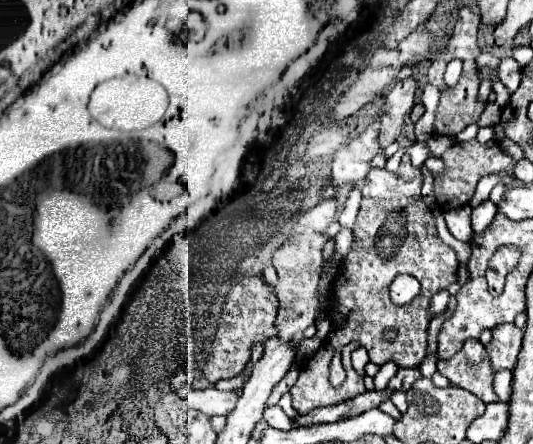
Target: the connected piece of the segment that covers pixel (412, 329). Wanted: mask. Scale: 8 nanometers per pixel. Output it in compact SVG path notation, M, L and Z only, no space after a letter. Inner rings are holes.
M404 154L400 168L396 172L372 168L362 184L362 204L354 224L354 244L346 254L342 264L344 282L334 282L332 290L336 296L336 310L342 314L342 324L332 324L334 330L328 332L328 344L334 348L334 358L330 362L330 384L340 386L346 372L340 362L340 352L346 344L358 342L368 350L370 362L382 366L394 360L400 368L416 368L426 356L426 330L432 320L430 298L440 290L448 290L456 282L458 258L456 252L438 238L434 216L422 202L422 172L410 164L410 156ZM408 272L420 280L420 296L410 304L396 306L388 296L388 286L396 274ZM378 326L380 332L374 332ZM398 328L398 338L395 339Z

